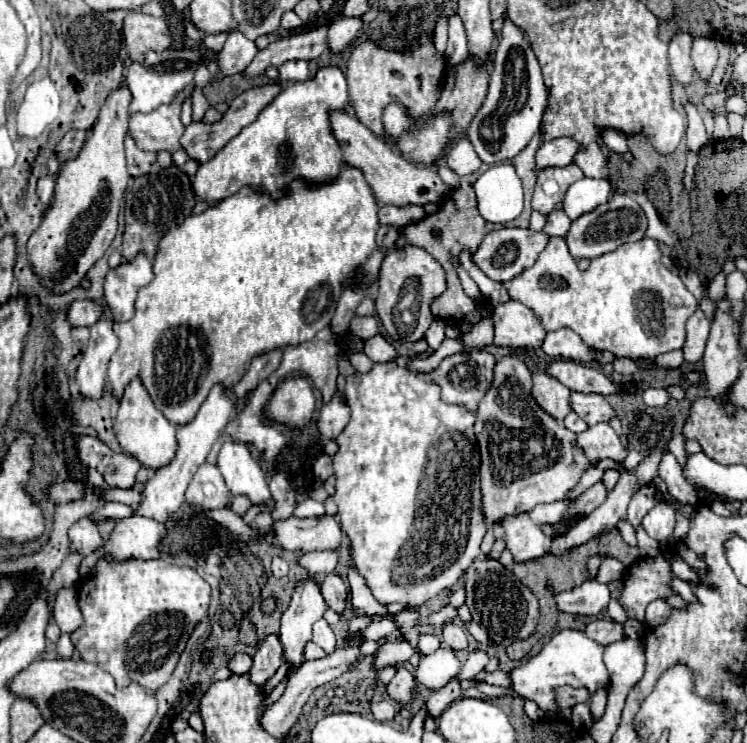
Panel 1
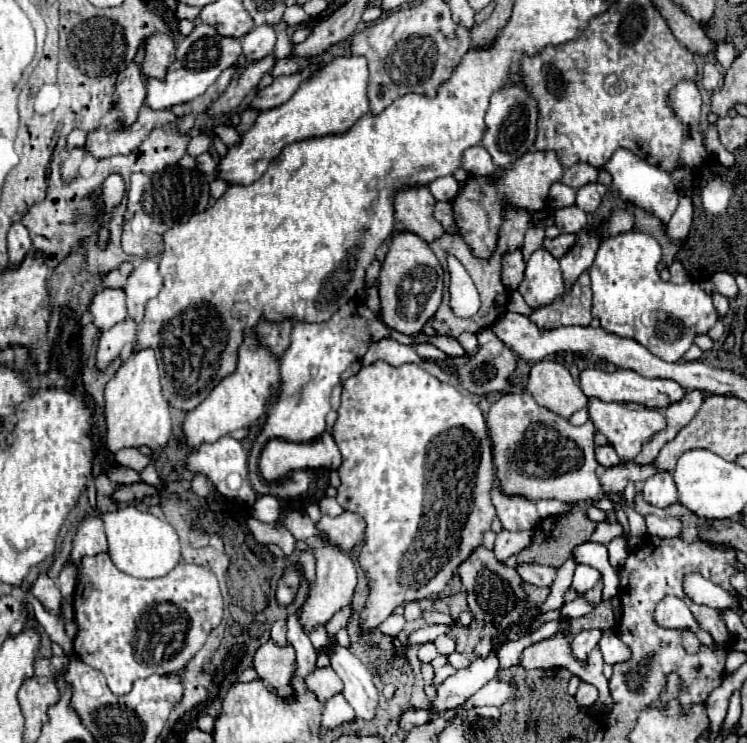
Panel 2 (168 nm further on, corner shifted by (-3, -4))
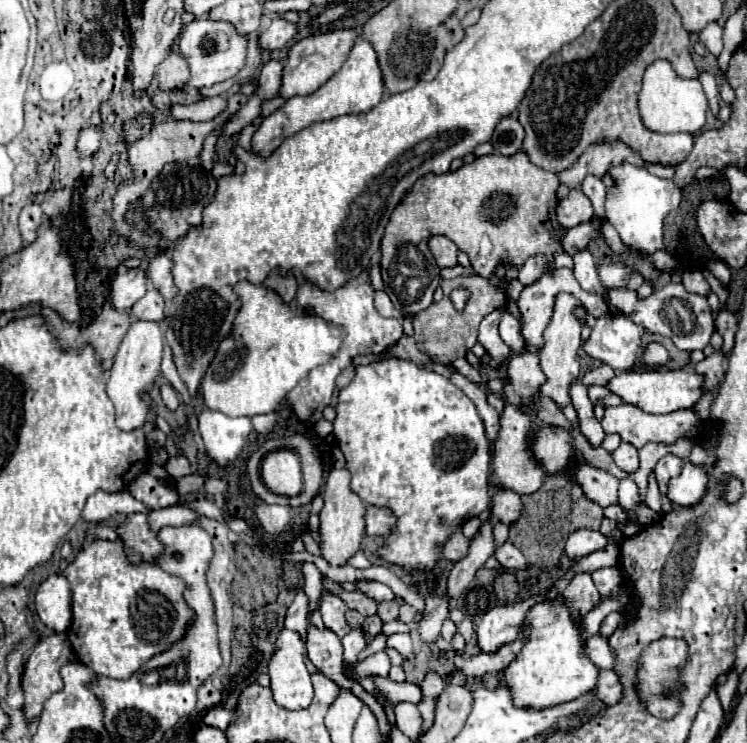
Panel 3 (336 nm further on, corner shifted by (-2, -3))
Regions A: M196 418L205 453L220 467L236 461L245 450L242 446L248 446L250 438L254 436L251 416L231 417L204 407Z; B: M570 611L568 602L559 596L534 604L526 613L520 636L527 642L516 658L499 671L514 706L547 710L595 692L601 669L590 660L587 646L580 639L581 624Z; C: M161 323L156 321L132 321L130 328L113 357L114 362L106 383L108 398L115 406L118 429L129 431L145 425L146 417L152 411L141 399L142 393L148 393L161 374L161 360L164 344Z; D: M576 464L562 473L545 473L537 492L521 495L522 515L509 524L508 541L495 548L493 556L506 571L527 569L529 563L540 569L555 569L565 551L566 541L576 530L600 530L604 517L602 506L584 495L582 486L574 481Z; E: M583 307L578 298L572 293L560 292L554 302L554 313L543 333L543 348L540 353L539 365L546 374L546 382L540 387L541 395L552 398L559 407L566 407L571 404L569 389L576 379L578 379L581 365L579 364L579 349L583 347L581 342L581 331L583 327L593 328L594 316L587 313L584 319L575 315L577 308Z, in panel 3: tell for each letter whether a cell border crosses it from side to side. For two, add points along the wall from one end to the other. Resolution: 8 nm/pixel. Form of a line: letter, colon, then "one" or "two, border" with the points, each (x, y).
A: one
B: one
C: one
D: two, border (508, 541), (519, 551), (529, 562)
E: one

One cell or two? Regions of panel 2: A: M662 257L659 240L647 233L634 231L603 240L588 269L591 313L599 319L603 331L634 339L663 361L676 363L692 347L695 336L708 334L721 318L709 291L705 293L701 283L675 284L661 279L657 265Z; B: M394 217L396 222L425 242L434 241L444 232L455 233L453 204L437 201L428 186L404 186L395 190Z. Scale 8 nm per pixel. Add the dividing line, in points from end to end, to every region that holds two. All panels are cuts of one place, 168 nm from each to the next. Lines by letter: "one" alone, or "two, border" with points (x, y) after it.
A: one
B: two, border (436, 202), (432, 209), (432, 215), (445, 231)

